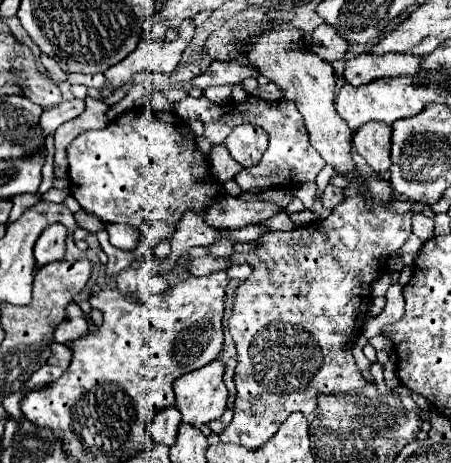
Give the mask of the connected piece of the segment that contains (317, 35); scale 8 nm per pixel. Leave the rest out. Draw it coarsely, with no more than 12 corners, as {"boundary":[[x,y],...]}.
{"boundary":[[328,24],[312,32],[310,46],[326,62],[342,60],[348,42]]}

